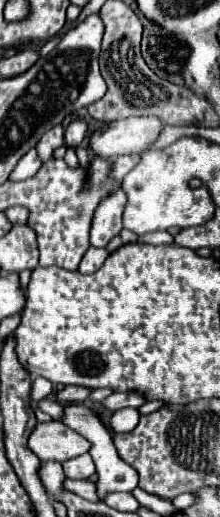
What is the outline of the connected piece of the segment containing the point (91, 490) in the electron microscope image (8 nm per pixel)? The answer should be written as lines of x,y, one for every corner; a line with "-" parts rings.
65,479
65,485
63,485
67,491
83,497
83,499
89,499
89,501
97,501
97,495
95,495
95,483
93,481
75,481
75,479

